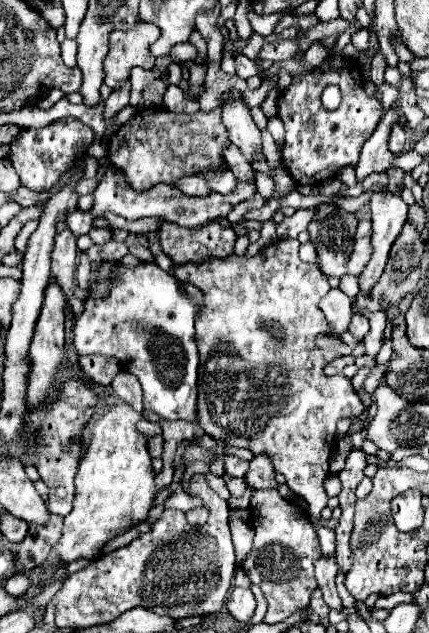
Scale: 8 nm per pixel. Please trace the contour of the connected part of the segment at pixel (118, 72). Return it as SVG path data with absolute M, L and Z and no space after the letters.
M137 21L129 31L113 31L109 39L109 53L105 57L105 83L113 89L121 79L129 79L131 67L139 65L143 69L153 67L153 57L149 45L157 41L159 31L155 25Z

